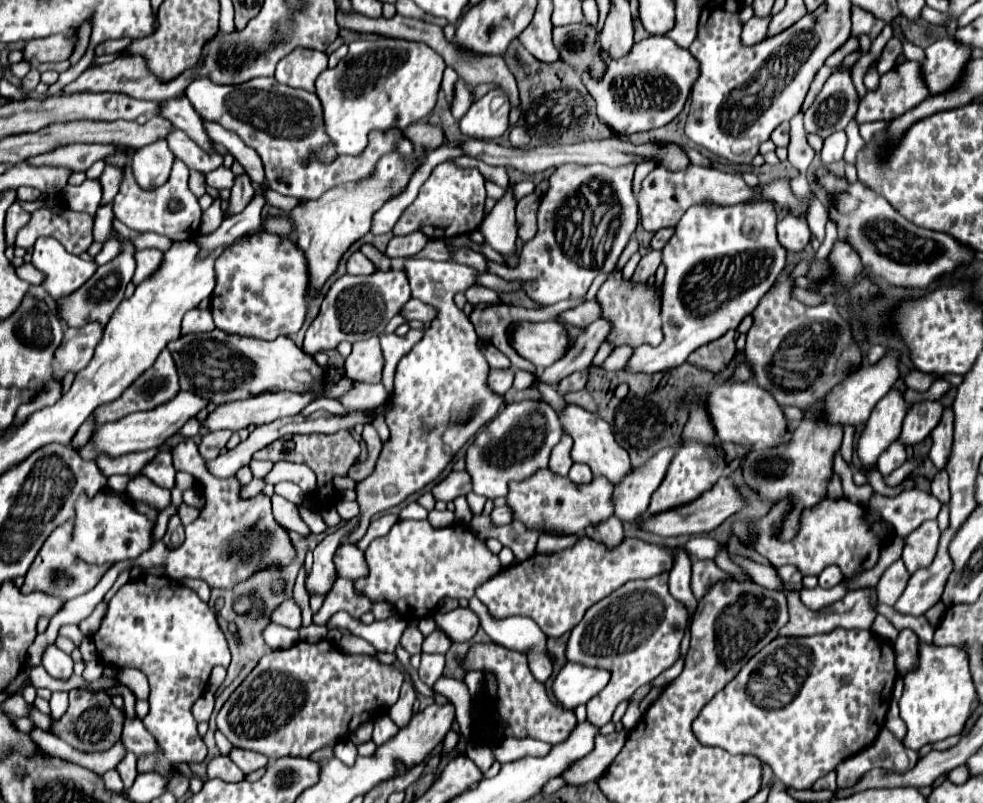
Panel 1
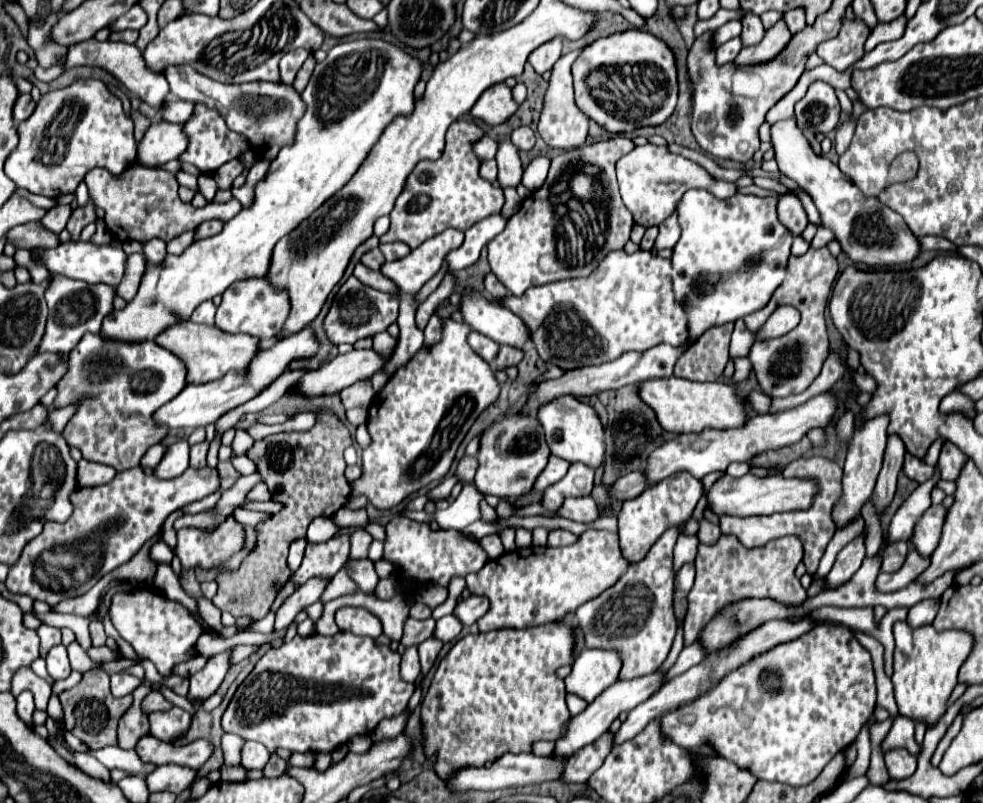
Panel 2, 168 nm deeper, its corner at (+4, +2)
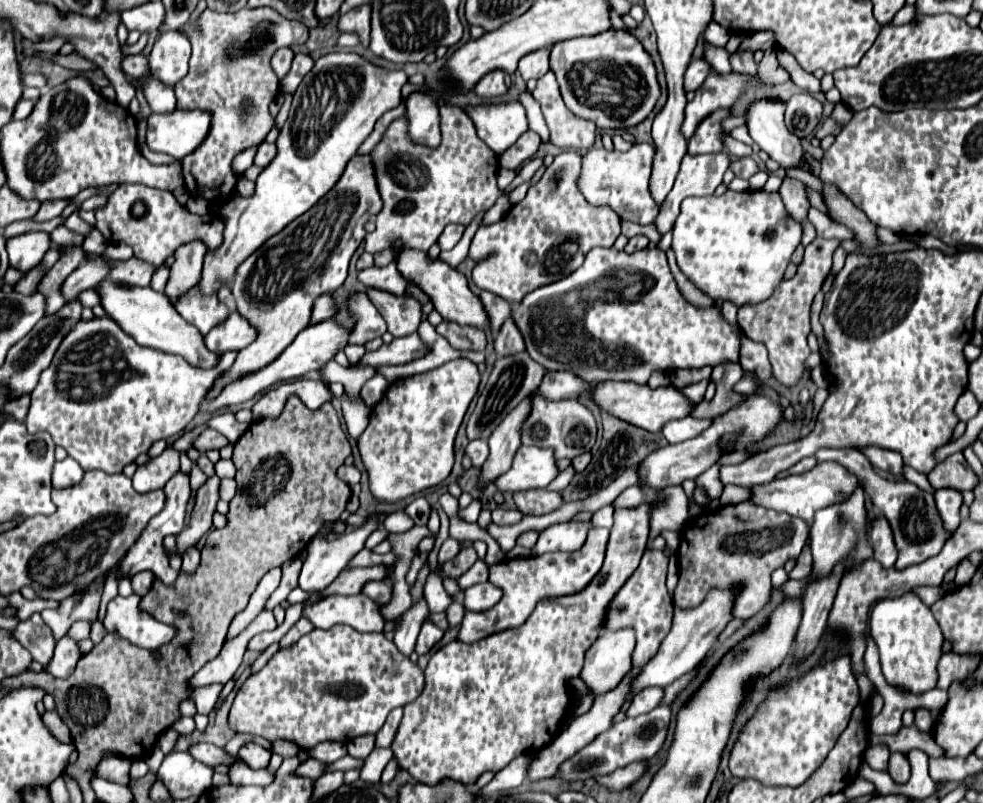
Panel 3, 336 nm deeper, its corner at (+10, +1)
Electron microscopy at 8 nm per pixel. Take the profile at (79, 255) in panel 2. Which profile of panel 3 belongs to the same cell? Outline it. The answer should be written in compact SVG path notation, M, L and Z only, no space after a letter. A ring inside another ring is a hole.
M131 258L127 262L111 262L111 264L113 268L107 280L125 286L149 286L151 276L155 272L155 266L149 266L149 262L141 262L139 258Z

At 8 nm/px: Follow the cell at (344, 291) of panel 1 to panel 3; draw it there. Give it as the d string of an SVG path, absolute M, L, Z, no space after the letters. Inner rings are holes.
M353 294L347 300L347 304L355 316L355 326L353 326L349 344L365 344L387 332L385 320L377 312L377 308L369 302L367 294Z

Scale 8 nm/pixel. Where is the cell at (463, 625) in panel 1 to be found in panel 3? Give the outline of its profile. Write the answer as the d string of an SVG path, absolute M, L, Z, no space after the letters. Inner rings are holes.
M491 582L475 584L465 590L465 608L473 612L489 610L501 600L501 588L493 586Z

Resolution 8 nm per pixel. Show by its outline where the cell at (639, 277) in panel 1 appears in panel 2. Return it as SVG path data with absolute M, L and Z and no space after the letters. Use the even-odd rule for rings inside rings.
M673 213L667 221L663 221L663 225L659 225L659 237L655 241L653 251L657 249L673 249L673 245L679 239L679 225L677 225L677 213Z

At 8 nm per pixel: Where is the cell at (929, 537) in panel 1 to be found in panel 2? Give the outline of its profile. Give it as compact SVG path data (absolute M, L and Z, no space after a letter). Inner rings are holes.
M931 505L915 523L913 537L909 539L909 543L917 553L923 553L923 557L929 557L935 551L941 537L945 513L947 509L943 509L941 505Z

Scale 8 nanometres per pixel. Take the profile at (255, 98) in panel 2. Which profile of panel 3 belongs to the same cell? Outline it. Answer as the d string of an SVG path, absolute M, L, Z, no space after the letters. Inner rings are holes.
M179 30L163 32L149 54L153 76L169 86L177 84L187 74L189 54L191 46L185 34L181 34Z

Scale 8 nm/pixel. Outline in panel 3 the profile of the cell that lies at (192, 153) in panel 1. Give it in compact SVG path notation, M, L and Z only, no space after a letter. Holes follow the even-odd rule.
M243 8L235 14L219 14L213 10L205 10L197 22L197 28L191 28L189 24L181 30L193 44L193 54L189 62L189 74L181 82L177 82L177 108L181 110L207 110L213 114L211 132L207 140L189 156L181 160L183 166L183 180L185 188L191 196L203 196L205 190L211 190L213 194L207 198L211 202L225 202L233 196L239 174L233 172L231 162L233 158L247 150L253 144L261 144L269 130L273 128L273 116L269 112L269 104L275 100L279 90L279 80L275 78L269 60L273 52L281 46L291 44L303 44L309 36L309 30L305 24L297 20L287 20L281 14L277 14L271 8Z

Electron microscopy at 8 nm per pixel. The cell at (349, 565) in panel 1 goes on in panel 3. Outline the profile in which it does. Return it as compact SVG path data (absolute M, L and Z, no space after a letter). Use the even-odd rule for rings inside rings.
M369 582L363 588L363 594L367 594L371 600L375 600L379 606L385 606L391 602L393 598L393 586L385 584L385 582Z

